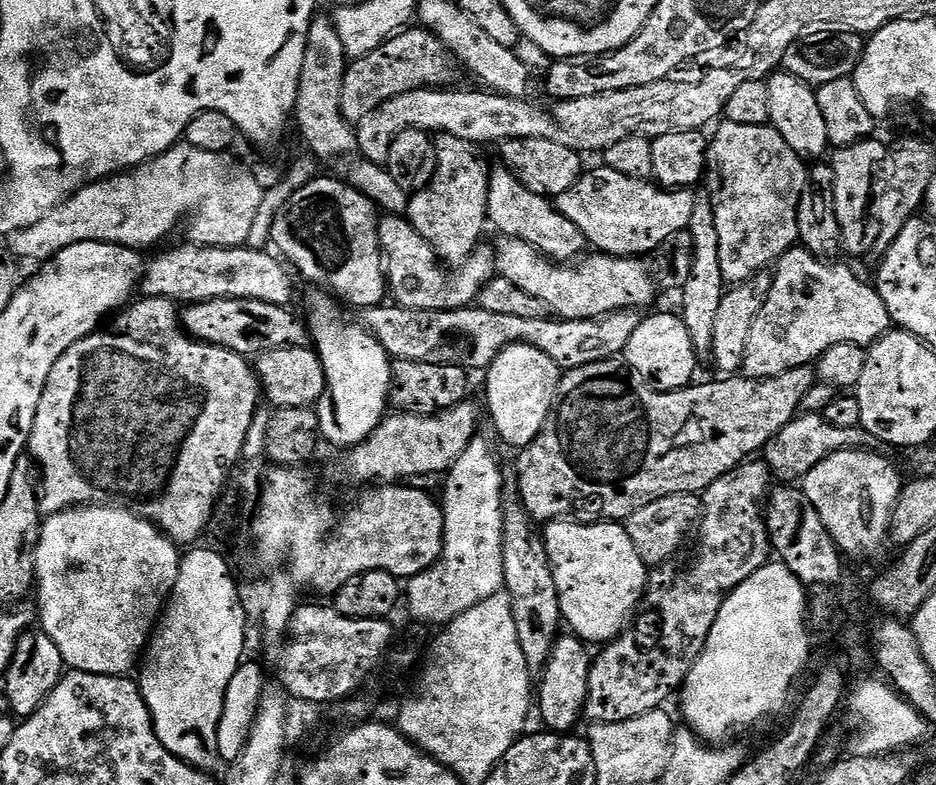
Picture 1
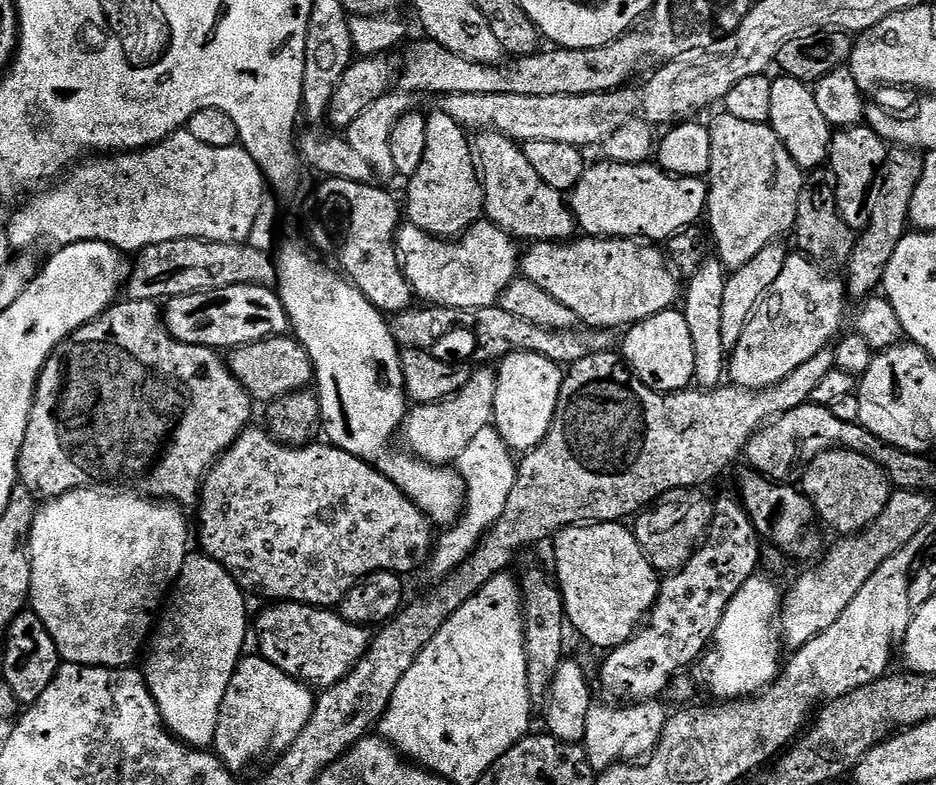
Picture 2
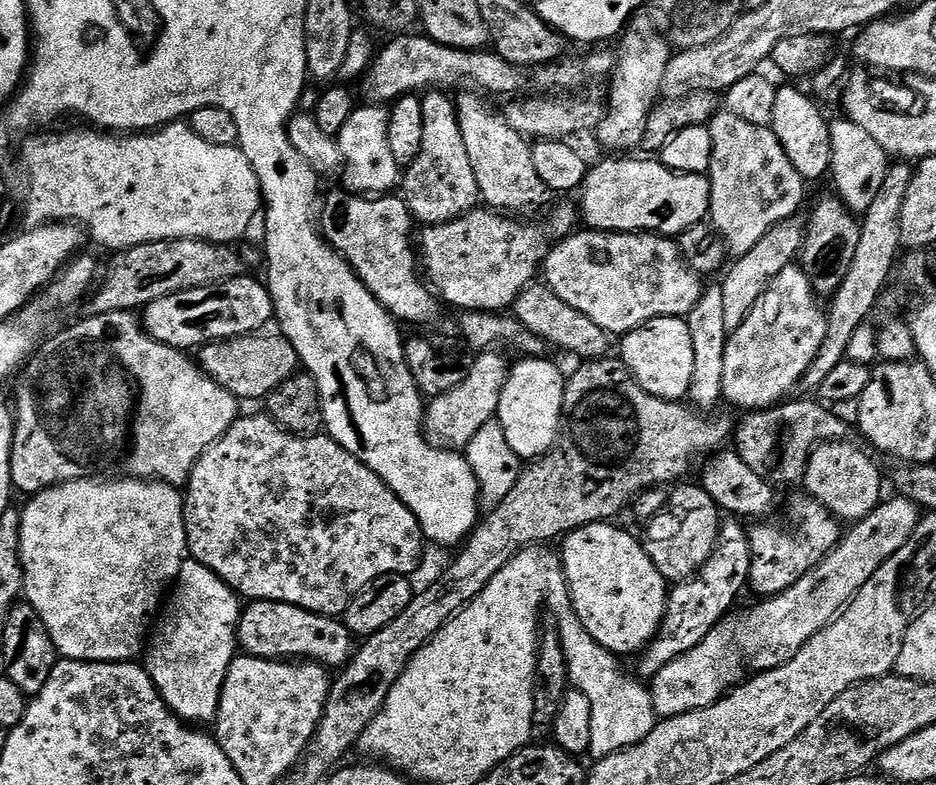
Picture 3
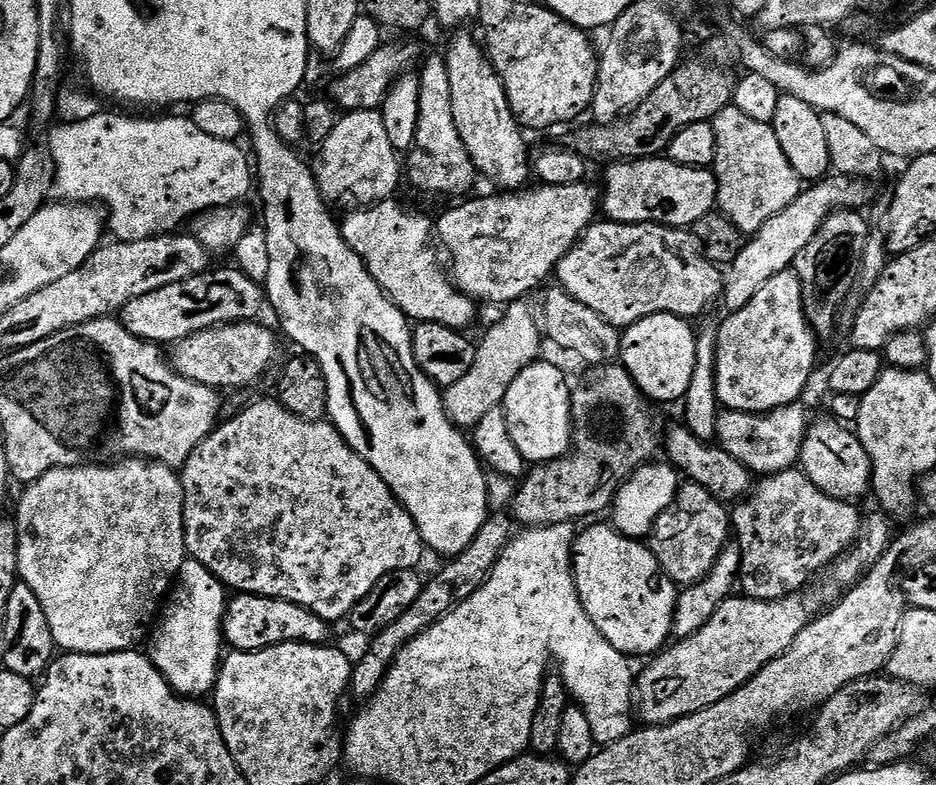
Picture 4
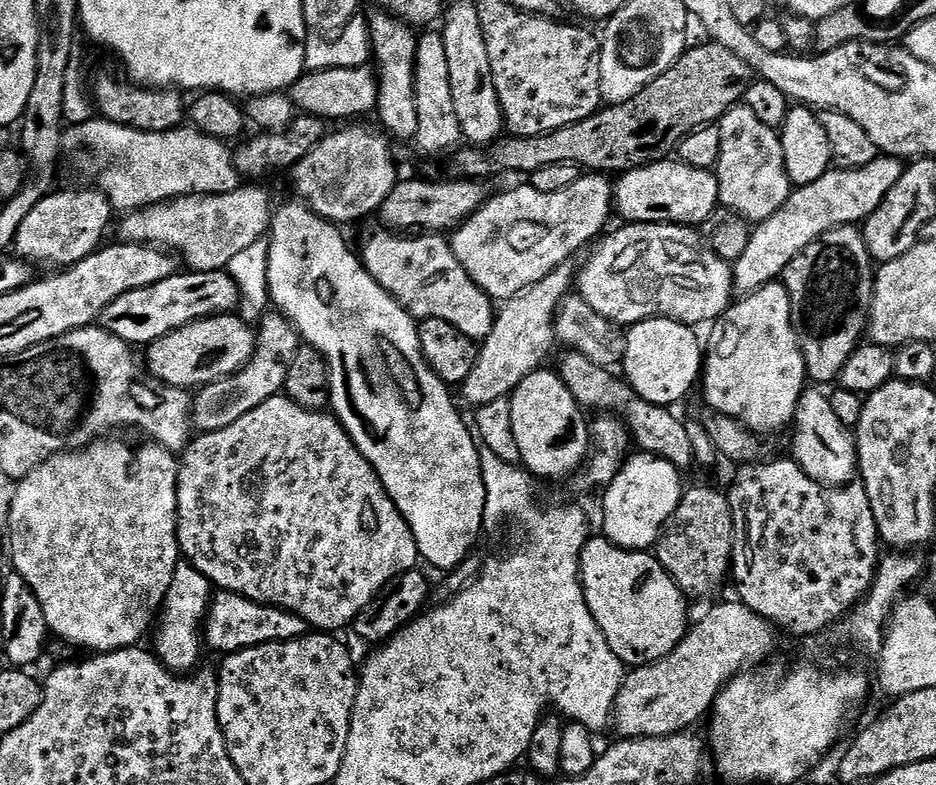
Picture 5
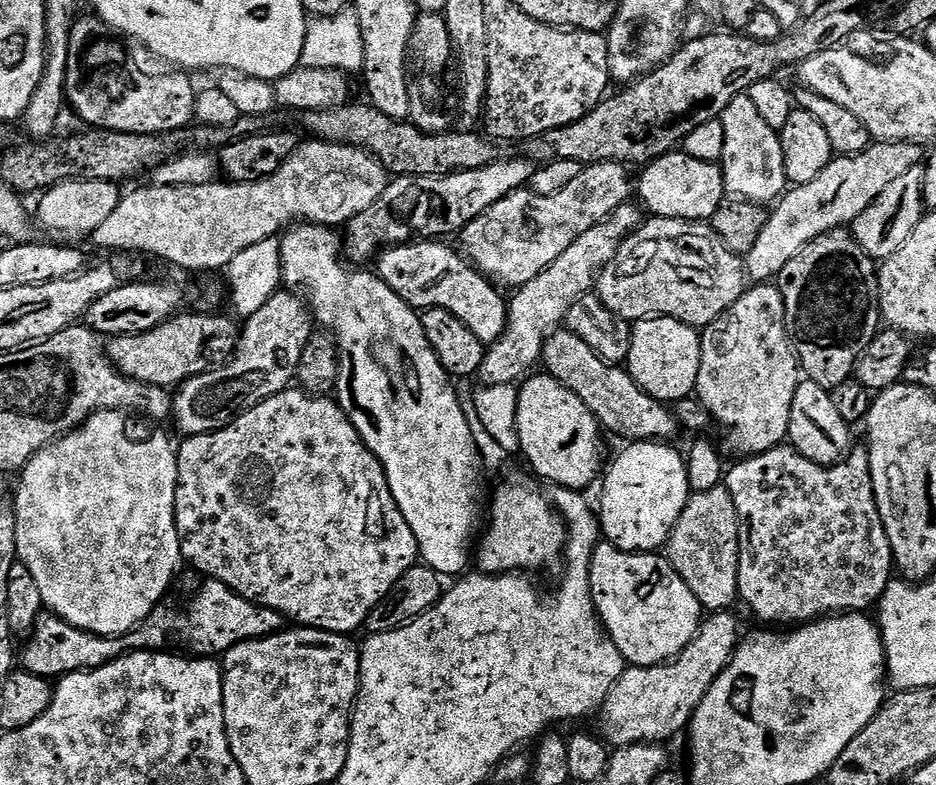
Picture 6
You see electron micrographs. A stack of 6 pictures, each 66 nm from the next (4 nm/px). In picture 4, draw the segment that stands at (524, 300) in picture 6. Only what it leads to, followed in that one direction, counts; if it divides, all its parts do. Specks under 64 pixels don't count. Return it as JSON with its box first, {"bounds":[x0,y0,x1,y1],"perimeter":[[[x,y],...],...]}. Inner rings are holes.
{"bounds":[443,302,542,430],"perimeter":[[[528,302],[509,304],[503,312],[504,317],[478,340],[474,366],[470,366],[470,370],[459,382],[454,382],[454,386],[443,389],[444,408],[448,412],[448,418],[461,430],[475,428],[485,414],[501,407],[506,398],[506,390],[510,390],[510,382],[514,382],[514,378],[518,378],[526,366],[541,359],[542,325],[537,313],[532,313]]]}

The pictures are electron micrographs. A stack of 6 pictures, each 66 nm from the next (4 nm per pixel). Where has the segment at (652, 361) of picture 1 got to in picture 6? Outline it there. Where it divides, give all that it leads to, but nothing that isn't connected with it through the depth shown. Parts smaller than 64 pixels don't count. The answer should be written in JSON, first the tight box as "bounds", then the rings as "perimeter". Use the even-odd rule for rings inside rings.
{"bounds":[626,316,702,402],"perimeter":[[[653,316],[651,320],[638,320],[632,324],[630,354],[626,371],[646,394],[661,402],[687,400],[696,391],[698,366],[702,358],[701,333],[674,318]]]}

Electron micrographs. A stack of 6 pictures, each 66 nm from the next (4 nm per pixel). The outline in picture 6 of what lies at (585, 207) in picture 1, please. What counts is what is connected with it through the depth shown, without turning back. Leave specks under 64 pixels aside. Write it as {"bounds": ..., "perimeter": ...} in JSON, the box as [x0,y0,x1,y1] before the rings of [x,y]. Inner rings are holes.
{"bounds":[638,150,726,222],"perimeter":[[[673,150],[651,161],[638,176],[638,200],[645,209],[649,208],[652,216],[661,216],[671,220],[690,220],[693,222],[708,222],[718,210],[720,203],[726,199],[724,190],[724,170],[719,163],[702,162],[698,158],[690,158],[683,150]]]}

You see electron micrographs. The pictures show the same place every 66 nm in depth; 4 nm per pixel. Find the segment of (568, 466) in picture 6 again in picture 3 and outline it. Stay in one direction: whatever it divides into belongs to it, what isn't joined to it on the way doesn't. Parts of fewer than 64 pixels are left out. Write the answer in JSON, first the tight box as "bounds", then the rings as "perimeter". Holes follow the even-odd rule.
{"bounds":[494,358,565,462],"perimeter":[[[520,358],[509,367],[508,377],[500,391],[500,401],[494,419],[502,426],[502,434],[506,434],[506,442],[510,442],[510,450],[518,454],[521,461],[531,462],[537,456],[543,456],[552,449],[556,437],[560,434],[560,421],[564,415],[564,385],[565,373],[560,373],[556,364],[551,364],[548,358]]]}

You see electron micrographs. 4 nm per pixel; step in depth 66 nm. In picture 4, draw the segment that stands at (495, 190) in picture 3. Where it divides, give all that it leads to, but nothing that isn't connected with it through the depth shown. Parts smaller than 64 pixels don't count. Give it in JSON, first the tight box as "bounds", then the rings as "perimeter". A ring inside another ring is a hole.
{"bounds":[446,30,530,190],"perimeter":[[[460,30],[448,44],[446,59],[450,74],[450,106],[454,106],[454,126],[462,134],[462,142],[472,159],[477,173],[488,180],[493,180],[500,190],[520,190],[525,187],[530,176],[530,156],[528,144],[524,141],[525,133],[510,110],[506,90],[498,74],[488,61],[488,53],[468,30]]]}

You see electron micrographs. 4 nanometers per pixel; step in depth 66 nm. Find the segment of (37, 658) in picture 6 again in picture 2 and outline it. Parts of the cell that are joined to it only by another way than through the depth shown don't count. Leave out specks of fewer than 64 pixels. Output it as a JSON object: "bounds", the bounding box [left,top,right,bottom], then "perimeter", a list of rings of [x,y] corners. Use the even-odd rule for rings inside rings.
{"bounds":[254,602,370,690],"perimeter":[[[272,602],[254,616],[254,636],[260,643],[259,655],[268,660],[278,670],[301,680],[313,690],[323,690],[342,682],[346,674],[360,661],[368,649],[370,632],[363,624],[351,624],[342,619],[335,611],[326,608],[313,608],[310,604],[293,604],[291,602]]]}

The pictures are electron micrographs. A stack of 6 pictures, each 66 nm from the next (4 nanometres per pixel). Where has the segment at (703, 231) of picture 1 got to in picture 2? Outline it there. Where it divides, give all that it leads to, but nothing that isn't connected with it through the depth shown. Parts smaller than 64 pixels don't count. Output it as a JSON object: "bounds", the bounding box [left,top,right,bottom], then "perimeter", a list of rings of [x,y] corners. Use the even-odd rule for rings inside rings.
{"bounds":[682,256,728,390],"perimeter":[[[716,256],[705,257],[698,271],[689,277],[682,296],[682,311],[694,343],[693,381],[702,390],[719,387],[726,374],[728,352],[722,342],[722,295],[726,280],[723,261]]]}

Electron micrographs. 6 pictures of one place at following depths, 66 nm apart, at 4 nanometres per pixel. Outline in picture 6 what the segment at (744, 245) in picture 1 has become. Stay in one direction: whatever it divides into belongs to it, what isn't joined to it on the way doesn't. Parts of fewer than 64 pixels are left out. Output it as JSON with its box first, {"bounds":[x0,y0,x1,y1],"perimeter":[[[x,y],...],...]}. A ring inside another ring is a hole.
{"bounds":[722,98,789,205],"perimeter":[[[746,98],[732,100],[730,106],[726,106],[722,119],[726,130],[722,161],[725,193],[732,198],[748,200],[751,204],[771,205],[774,198],[789,187],[784,158],[780,155],[780,134],[758,118],[754,102]]]}

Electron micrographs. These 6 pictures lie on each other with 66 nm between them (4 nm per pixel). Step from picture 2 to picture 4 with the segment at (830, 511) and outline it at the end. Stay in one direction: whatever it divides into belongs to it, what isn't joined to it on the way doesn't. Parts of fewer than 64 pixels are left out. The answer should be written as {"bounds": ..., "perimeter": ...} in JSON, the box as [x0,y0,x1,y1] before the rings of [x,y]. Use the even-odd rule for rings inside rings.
{"bounds":[799,418,872,502],"perimeter":[[[835,418],[820,420],[811,425],[802,446],[799,467],[830,498],[849,502],[859,501],[859,496],[868,496],[872,483],[872,463],[862,446],[860,437],[851,427]]]}

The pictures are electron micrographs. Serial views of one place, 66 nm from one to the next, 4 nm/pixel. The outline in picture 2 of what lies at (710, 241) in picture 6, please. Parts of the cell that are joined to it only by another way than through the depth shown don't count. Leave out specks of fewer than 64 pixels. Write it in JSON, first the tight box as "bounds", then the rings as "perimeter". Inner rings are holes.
{"bounds":[522,235,681,330],"perimeter":[[[589,235],[567,242],[532,242],[527,245],[522,256],[522,276],[523,279],[534,282],[534,286],[542,286],[542,290],[546,290],[546,294],[551,294],[553,298],[558,298],[562,306],[574,310],[581,325],[605,330],[623,329],[659,312],[669,311],[675,305],[672,303],[675,300],[677,303],[681,295],[681,285],[676,285],[677,273],[670,267],[665,253],[661,249],[660,253],[656,248],[659,247],[655,243],[641,242],[636,238]]]}

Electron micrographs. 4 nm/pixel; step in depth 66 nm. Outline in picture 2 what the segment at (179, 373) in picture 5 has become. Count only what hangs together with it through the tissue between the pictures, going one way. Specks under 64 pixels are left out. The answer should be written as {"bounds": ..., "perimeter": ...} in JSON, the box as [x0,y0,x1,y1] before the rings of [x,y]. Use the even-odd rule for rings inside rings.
{"bounds":[226,334,314,402],"perimeter":[[[288,334],[231,349],[227,353],[226,363],[234,378],[238,378],[238,382],[256,402],[277,400],[291,392],[307,389],[314,380],[310,354],[306,354],[304,347]]]}

